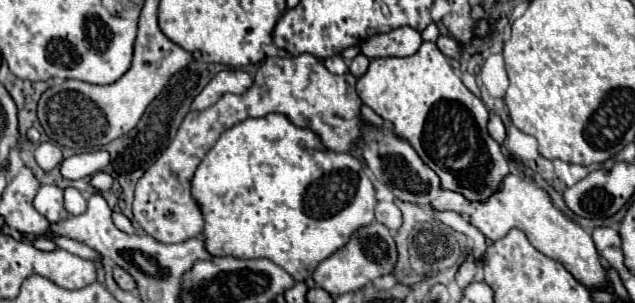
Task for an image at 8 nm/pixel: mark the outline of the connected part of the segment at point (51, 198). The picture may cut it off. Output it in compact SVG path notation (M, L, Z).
M41 185L37 195L33 197L33 207L41 211L67 211L64 208L63 191L55 185Z

